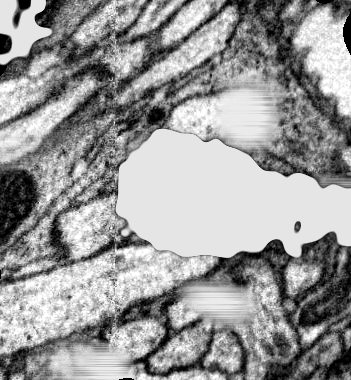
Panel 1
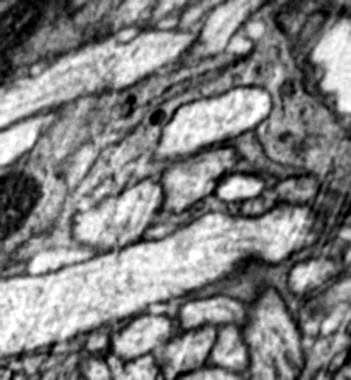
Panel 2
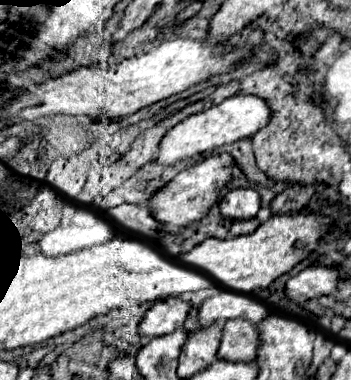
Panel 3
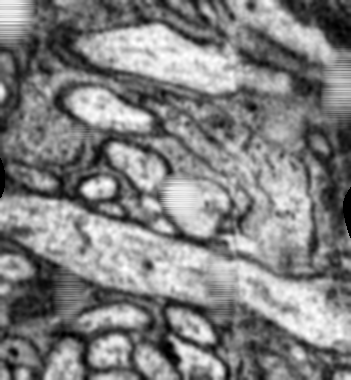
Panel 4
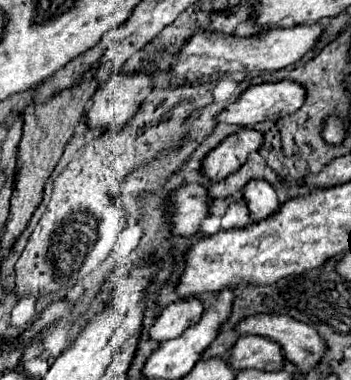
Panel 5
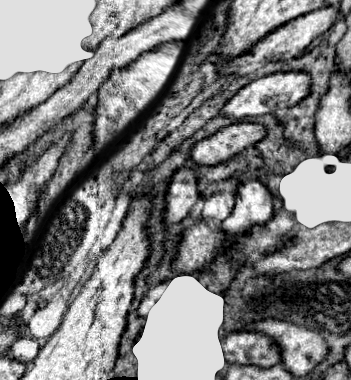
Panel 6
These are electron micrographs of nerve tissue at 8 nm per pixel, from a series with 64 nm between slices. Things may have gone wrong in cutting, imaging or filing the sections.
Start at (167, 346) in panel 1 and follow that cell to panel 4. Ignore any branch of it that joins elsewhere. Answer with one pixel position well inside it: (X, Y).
(149, 361)

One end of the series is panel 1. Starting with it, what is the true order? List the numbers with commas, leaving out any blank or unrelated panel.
1, 2, 3, 4, 5, 6

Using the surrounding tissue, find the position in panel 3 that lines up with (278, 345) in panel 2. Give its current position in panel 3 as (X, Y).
(282, 331)

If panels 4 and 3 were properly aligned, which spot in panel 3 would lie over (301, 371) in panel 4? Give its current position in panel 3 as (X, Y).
(54, 364)

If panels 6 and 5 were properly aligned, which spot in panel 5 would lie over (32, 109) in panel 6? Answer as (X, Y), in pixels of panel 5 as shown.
(20, 96)

